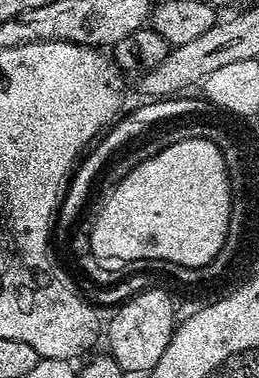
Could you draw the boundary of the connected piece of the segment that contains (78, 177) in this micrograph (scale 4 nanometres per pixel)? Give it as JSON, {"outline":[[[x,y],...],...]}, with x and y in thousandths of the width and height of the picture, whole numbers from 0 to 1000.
{"outline":[[[656,254],[633,265],[564,267],[556,272],[564,280],[521,283],[486,312],[479,312],[479,307],[456,310],[448,320],[386,357],[382,373],[309,421],[305,437],[286,447],[270,468],[251,519],[236,529],[236,553],[224,556],[212,569],[212,598],[224,611],[259,608],[255,614],[266,614],[286,606],[290,593],[282,593],[282,585],[309,571],[313,553],[324,550],[328,532],[344,524],[344,500],[355,497],[359,479],[367,479],[371,471],[378,479],[382,463],[402,452],[413,431],[456,399],[494,389],[517,370],[541,368],[564,349],[587,347],[595,336],[602,336],[591,333],[602,323],[637,323],[649,312],[691,310],[695,302],[753,302],[737,307],[768,304],[761,299],[776,291],[780,262],[772,257],[764,257],[768,262],[714,257],[730,254]]]}

